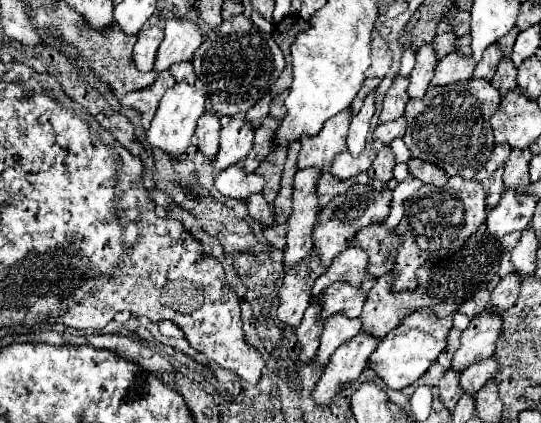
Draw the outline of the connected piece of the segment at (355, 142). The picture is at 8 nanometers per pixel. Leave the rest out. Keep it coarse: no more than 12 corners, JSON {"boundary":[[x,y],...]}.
{"boundary":[[374,93],[364,99],[360,113],[350,121],[350,155],[364,151],[368,125],[374,115]]}

